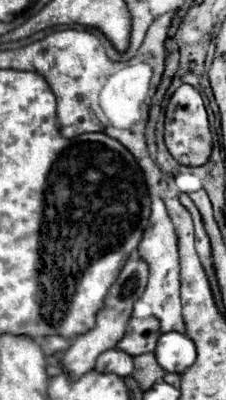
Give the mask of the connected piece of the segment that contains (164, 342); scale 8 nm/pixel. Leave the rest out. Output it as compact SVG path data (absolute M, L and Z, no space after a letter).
M162 333L156 345L156 357L164 371L182 373L196 361L196 345L184 333Z

